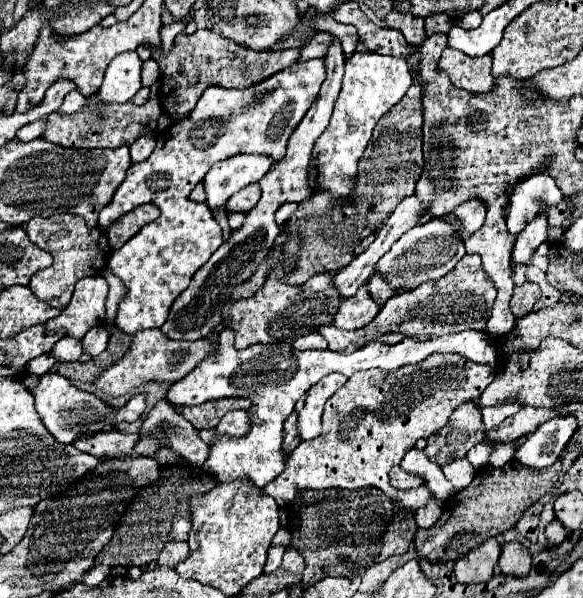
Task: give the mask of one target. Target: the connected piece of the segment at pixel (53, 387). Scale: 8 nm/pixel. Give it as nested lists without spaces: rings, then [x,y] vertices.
[[[44,374],[40,376],[38,386],[28,388],[34,396],[34,404],[36,404],[36,412],[40,414],[40,420],[44,422],[44,426],[48,428],[48,432],[60,442],[60,444],[72,444],[78,438],[84,436],[94,436],[96,432],[106,432],[106,430],[114,430],[116,424],[120,422],[136,422],[142,418],[142,392],[132,396],[128,400],[128,404],[124,408],[116,410],[112,406],[108,406],[104,400],[100,400],[98,396],[84,392],[76,386],[72,386],[64,376],[60,374]]]

